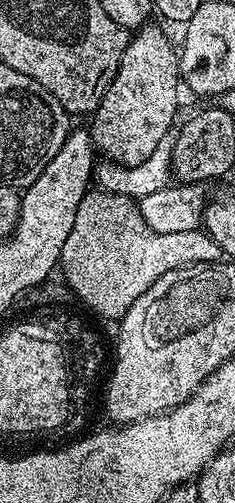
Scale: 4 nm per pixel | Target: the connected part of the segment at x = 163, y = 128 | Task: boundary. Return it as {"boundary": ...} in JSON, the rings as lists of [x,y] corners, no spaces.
{"boundary":[[[145,23],[135,30],[126,51],[122,51],[118,71],[110,87],[106,87],[106,95],[102,95],[90,117],[95,152],[116,165],[145,163],[177,124],[180,89],[182,93],[178,49],[158,26],[152,24]]]}

